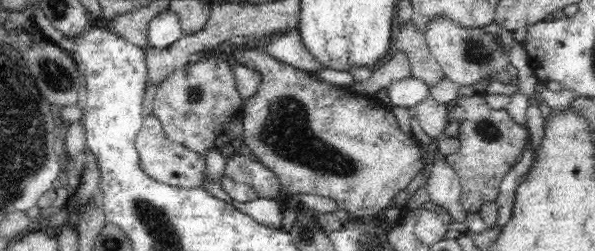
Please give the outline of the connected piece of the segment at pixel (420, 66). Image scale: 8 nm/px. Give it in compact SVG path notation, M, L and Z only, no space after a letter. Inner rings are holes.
M412 21L400 26L398 36L393 38L393 48L401 50L407 56L411 76L424 80L430 88L440 77L444 77L425 41L424 29Z

